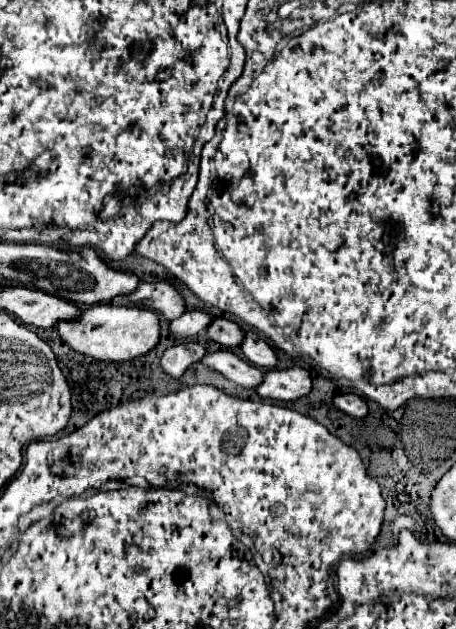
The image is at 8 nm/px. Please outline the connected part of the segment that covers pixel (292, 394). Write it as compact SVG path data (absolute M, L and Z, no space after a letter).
M286 368L286 370L270 370L266 380L256 388L262 398L292 402L306 396L312 388L312 380L308 370L304 368Z

